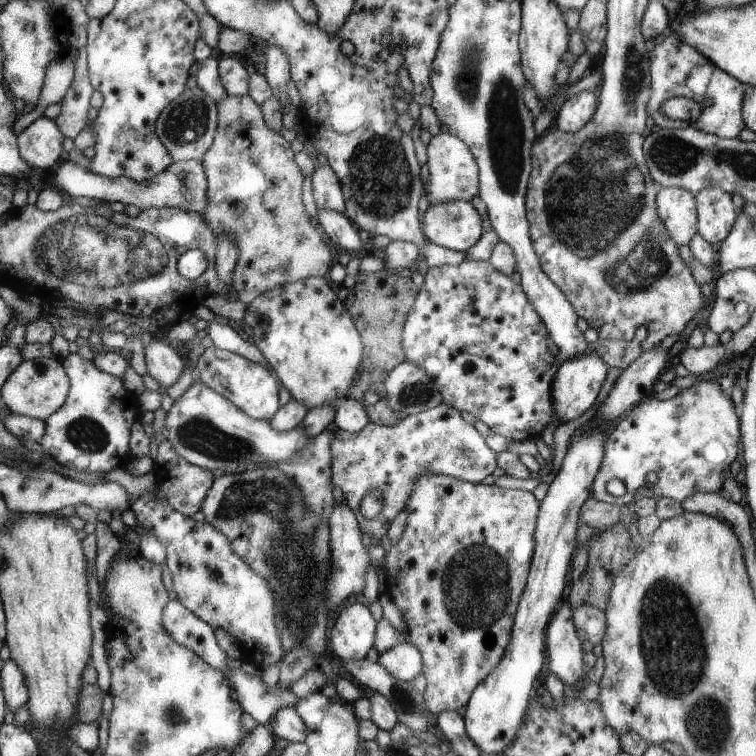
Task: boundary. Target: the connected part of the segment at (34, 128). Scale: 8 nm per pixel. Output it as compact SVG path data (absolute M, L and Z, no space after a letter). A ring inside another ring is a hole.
M44 115L33 121L27 128L25 128L19 136L19 150L27 159L28 164L33 166L34 170L40 174L47 174L48 168L52 166L52 162L56 164L60 160L60 154L65 152L62 150L62 130L58 130L59 124L50 118L45 118Z

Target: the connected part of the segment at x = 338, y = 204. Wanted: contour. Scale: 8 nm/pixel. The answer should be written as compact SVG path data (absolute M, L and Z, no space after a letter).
M320 164L312 176L313 196L320 210L336 210L345 214L347 198L339 175L329 164Z

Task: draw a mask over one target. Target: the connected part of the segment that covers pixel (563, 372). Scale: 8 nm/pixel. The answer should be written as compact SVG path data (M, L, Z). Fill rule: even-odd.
M592 349L584 352L582 356L570 358L570 360L559 364L559 372L555 374L552 398L554 399L556 416L561 423L566 424L592 408L609 368L604 362L603 355Z

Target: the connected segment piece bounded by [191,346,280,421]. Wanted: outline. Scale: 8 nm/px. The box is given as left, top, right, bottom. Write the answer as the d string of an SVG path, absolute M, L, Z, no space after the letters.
M214 346L198 350L191 359L200 372L200 380L206 383L214 392L221 394L234 403L250 418L269 421L280 408L278 404L278 375L270 372L266 365L252 362L239 354Z

